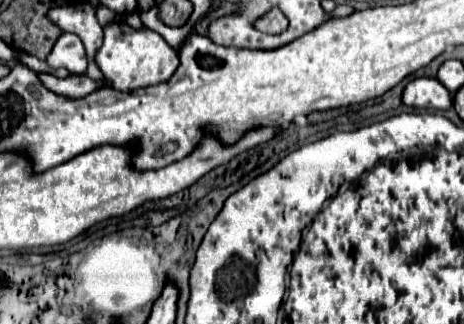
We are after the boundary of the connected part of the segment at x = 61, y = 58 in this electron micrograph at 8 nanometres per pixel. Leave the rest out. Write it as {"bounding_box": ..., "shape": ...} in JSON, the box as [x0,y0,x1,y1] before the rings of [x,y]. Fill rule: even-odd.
{"bounding_box":[46,33,88,73],"shape":[[[63,33],[57,39],[46,61],[54,69],[65,67],[73,73],[83,73],[88,66],[83,42],[73,33]]]}

